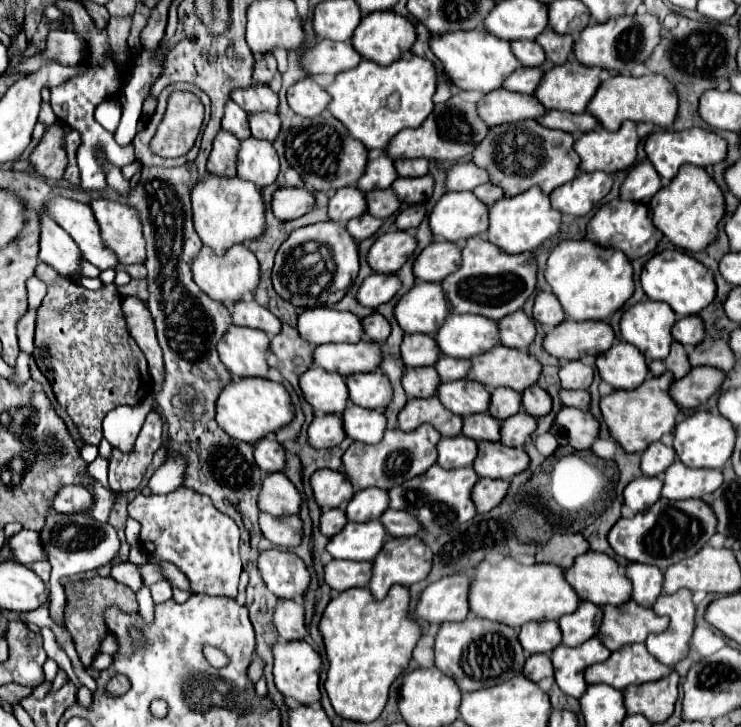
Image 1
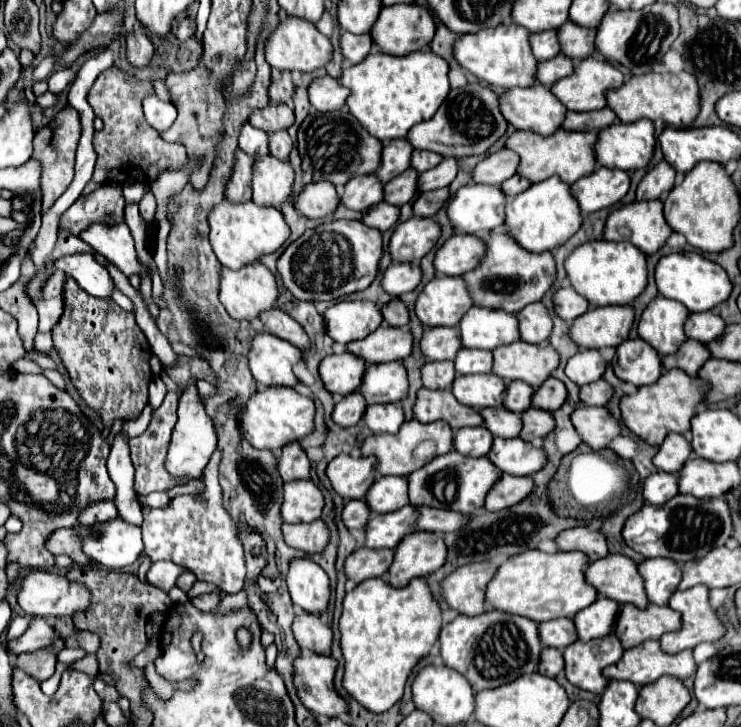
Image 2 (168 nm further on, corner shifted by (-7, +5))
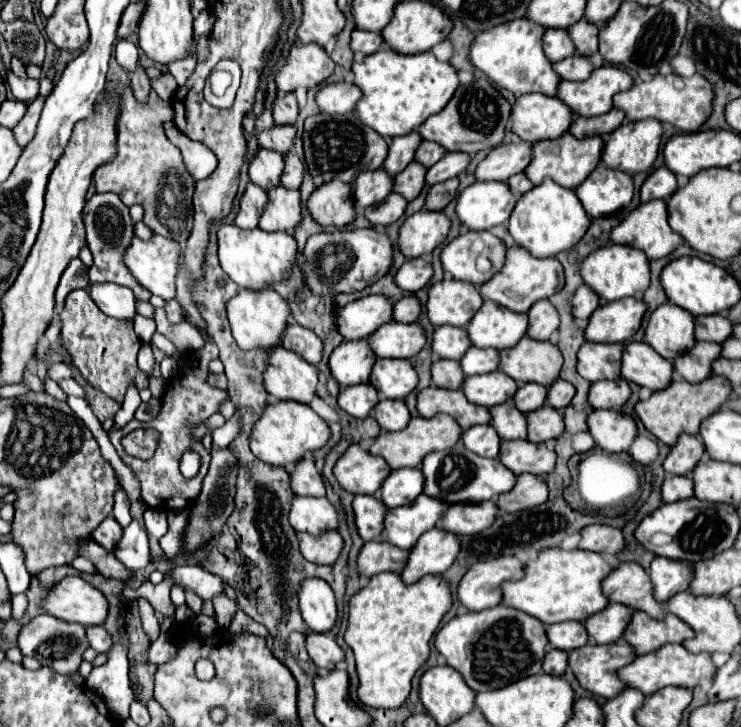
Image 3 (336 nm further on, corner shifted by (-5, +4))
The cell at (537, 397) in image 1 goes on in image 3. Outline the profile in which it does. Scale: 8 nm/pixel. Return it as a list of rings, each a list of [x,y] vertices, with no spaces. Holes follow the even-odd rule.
[[[557,379],[547,393],[547,403],[555,409],[565,409],[571,403],[573,395],[575,395],[575,387],[569,381]]]

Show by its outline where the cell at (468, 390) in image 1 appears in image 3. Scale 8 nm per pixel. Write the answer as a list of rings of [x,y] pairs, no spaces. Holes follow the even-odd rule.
[[[497,369],[487,375],[467,377],[463,383],[463,391],[471,403],[493,407],[505,403],[507,399],[513,399],[513,395],[517,393],[517,383]]]

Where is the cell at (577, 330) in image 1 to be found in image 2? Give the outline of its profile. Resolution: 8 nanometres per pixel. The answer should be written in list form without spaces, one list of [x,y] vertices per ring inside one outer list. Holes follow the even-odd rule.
[[[631,306],[589,308],[573,320],[569,336],[579,348],[599,350],[605,346],[619,346],[629,336],[633,316],[635,312]]]

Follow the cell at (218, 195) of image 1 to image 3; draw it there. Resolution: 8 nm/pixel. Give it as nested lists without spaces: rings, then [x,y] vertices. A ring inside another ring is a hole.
[[[219,225],[219,261],[223,271],[245,289],[267,289],[291,277],[291,267],[297,259],[297,243],[287,233],[265,233],[261,229],[243,231],[237,225]]]

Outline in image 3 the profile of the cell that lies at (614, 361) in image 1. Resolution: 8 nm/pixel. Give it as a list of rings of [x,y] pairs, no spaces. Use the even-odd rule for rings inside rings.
[[[629,343],[623,351],[621,375],[625,381],[649,387],[651,391],[665,389],[673,379],[673,363],[657,355],[647,343]]]

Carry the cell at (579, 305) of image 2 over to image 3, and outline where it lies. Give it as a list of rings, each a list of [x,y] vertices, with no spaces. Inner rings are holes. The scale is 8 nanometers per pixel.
[[[581,285],[573,295],[573,315],[577,319],[589,319],[589,315],[599,307],[599,295],[589,289],[589,285]]]

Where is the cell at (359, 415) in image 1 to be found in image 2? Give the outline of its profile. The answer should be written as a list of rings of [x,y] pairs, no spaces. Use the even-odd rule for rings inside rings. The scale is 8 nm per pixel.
[[[373,404],[373,406],[367,406],[365,408],[365,414],[363,414],[363,422],[371,428],[371,432],[375,434],[395,434],[401,424],[403,424],[403,410],[397,406],[397,404]]]

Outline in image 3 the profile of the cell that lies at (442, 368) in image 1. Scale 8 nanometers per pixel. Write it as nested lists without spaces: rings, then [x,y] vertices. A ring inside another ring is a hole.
[[[469,347],[469,351],[463,355],[463,359],[459,363],[461,363],[465,375],[491,373],[491,371],[499,369],[499,351]]]

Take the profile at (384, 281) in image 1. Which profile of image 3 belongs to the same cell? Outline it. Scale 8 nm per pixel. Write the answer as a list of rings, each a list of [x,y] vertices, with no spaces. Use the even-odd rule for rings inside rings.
[[[417,257],[417,259],[403,263],[403,267],[395,275],[395,283],[405,291],[415,293],[415,291],[423,289],[431,277],[433,277],[433,265],[421,257]]]

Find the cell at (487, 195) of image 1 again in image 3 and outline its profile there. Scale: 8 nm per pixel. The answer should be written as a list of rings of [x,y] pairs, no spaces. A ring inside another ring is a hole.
[[[525,173],[513,175],[507,183],[509,183],[509,187],[511,187],[511,191],[513,191],[515,195],[523,195],[523,193],[527,193],[529,189],[533,189],[533,183],[527,179]]]

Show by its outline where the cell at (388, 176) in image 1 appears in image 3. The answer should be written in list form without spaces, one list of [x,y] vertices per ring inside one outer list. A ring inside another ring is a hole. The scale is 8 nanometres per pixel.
[[[417,131],[401,137],[401,139],[393,139],[391,145],[389,145],[389,155],[383,163],[383,169],[395,177],[397,173],[401,173],[415,157],[415,151],[421,143],[421,135]]]

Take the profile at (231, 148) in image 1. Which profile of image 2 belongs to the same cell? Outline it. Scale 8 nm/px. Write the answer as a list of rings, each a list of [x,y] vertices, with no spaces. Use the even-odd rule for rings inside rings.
[[[235,150],[233,172],[225,188],[225,196],[231,202],[243,202],[245,198],[251,198],[251,164],[253,158],[249,154],[243,154],[243,150]]]

